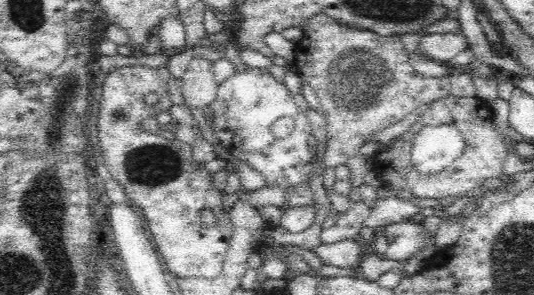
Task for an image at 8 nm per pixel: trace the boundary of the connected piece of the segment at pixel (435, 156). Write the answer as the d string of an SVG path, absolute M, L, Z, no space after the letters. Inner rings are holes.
M428 125L417 132L411 159L422 174L438 176L463 155L466 147L467 140L455 126Z

